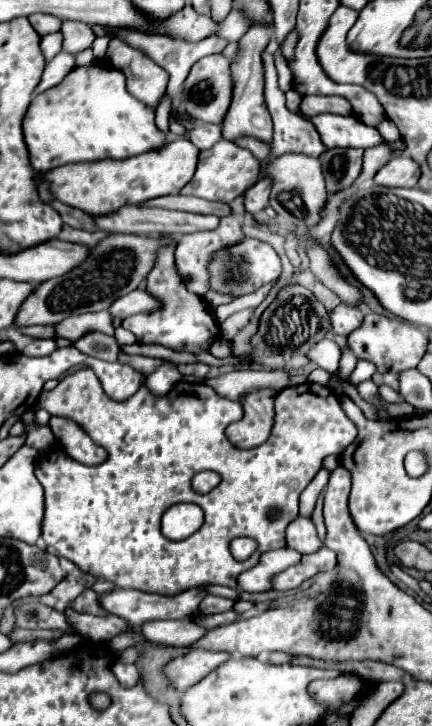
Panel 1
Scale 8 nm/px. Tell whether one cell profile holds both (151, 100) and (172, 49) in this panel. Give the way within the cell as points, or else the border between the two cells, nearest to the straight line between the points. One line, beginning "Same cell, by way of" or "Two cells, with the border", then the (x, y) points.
Two cells, with the border (111, 37), (123, 38), (130, 46), (143, 50), (156, 64), (167, 70), (170, 75), (168, 87), (166, 88), (167, 93)

